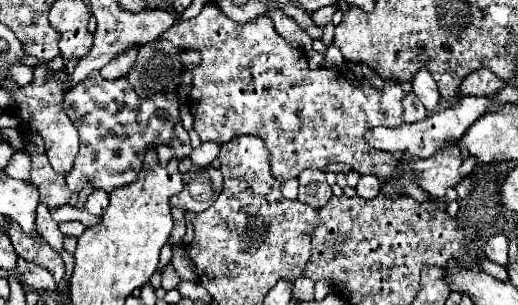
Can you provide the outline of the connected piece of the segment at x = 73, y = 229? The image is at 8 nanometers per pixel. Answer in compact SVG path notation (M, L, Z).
M68 221L68 223L60 223L58 225L60 227L60 231L64 233L64 235L72 235L72 237L80 237L82 235L82 231L86 229L80 221Z

